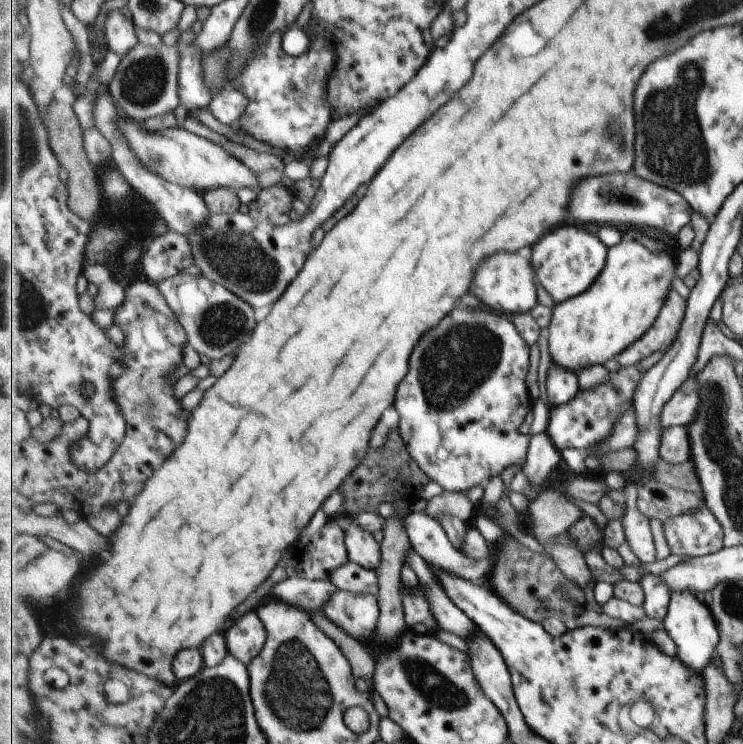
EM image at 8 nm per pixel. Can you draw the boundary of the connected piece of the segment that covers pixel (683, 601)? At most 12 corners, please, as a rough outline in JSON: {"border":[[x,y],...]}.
{"border":[[689,590],[672,593],[665,635],[695,674],[717,656],[711,608]]}

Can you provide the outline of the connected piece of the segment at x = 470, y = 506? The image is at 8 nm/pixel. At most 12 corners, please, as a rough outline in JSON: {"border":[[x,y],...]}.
{"border":[[443,489],[423,513],[439,522],[451,514],[468,524],[476,505],[466,492]]}

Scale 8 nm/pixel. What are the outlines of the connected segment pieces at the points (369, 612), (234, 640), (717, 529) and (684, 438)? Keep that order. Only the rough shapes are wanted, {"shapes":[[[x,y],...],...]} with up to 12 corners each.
{"shapes":[[[337,590],[325,616],[363,646],[375,639],[375,594]],[[257,612],[241,616],[229,630],[230,653],[251,666],[268,632]],[[707,503],[662,523],[670,554],[724,549],[724,526]],[[686,426],[665,427],[661,457],[669,464],[692,458]]]}

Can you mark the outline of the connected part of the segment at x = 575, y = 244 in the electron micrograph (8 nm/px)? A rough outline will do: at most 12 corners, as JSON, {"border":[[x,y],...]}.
{"border":[[561,226],[535,244],[533,268],[555,304],[591,289],[608,247]]}

